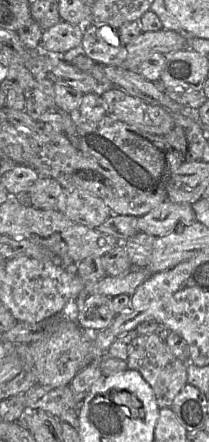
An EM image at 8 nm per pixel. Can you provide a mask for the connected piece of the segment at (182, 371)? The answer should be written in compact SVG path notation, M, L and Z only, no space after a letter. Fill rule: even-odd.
M138 334L130 344L126 362L129 369L138 371L151 386L159 408L171 408L175 397L188 384L188 363L175 357L166 342L155 334Z

